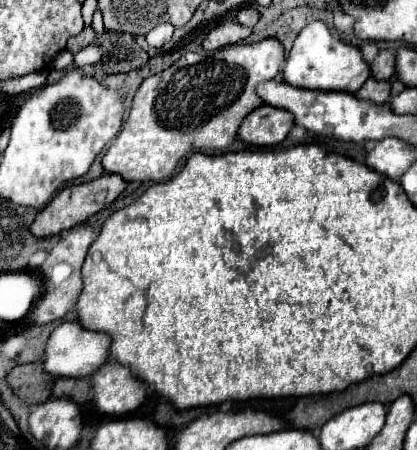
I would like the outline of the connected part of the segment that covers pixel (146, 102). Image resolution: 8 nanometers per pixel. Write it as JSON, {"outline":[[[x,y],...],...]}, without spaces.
{"outline":[[[267,38],[251,46],[233,44],[215,50],[211,54],[195,54],[195,52],[183,54],[173,66],[169,66],[161,74],[147,78],[139,86],[127,122],[123,124],[115,142],[109,146],[109,150],[101,160],[103,170],[111,174],[119,174],[127,182],[147,182],[147,180],[161,182],[161,180],[169,180],[175,174],[179,162],[191,156],[193,152],[227,148],[235,140],[235,132],[241,120],[261,104],[261,100],[255,94],[255,86],[259,82],[273,80],[281,72],[283,60],[285,60],[283,46],[277,38]]]}

